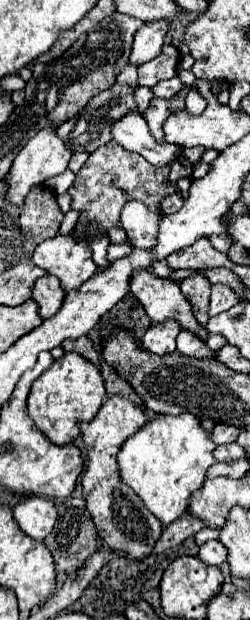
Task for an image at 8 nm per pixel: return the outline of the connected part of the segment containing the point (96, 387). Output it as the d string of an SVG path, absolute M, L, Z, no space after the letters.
M64 354L32 384L28 396L28 414L50 442L66 446L72 444L80 434L78 422L92 420L98 414L104 398L106 388L100 370L78 354Z

